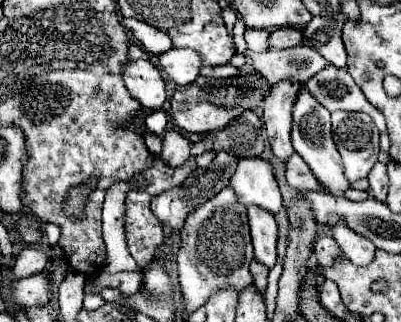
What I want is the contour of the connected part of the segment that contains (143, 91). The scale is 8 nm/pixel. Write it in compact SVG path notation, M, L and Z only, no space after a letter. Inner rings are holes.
M138 59L138 61L128 61L122 71L122 79L130 95L140 101L144 109L156 111L164 105L166 101L166 89L164 89L164 79L160 71L148 61L148 59Z

